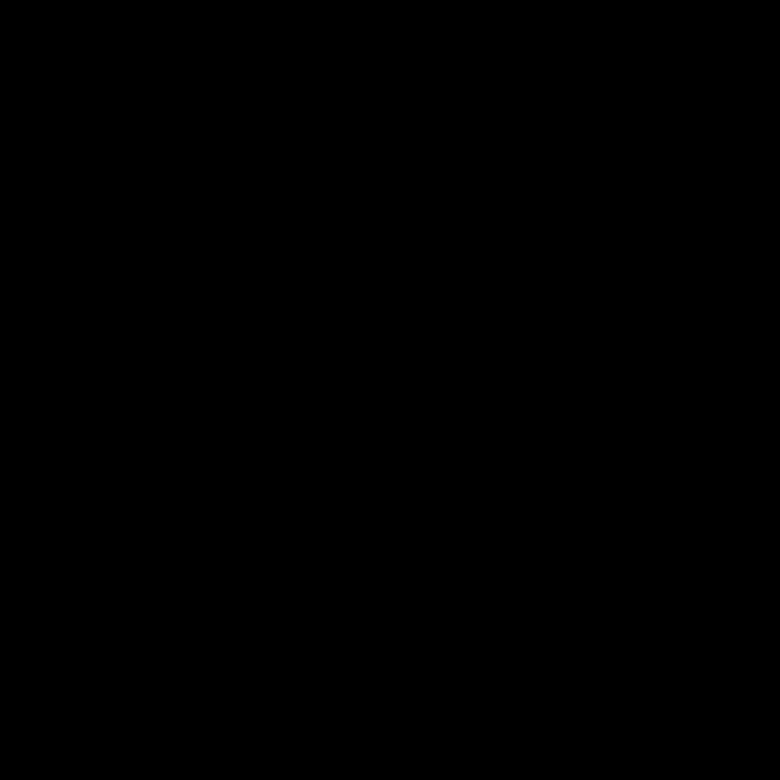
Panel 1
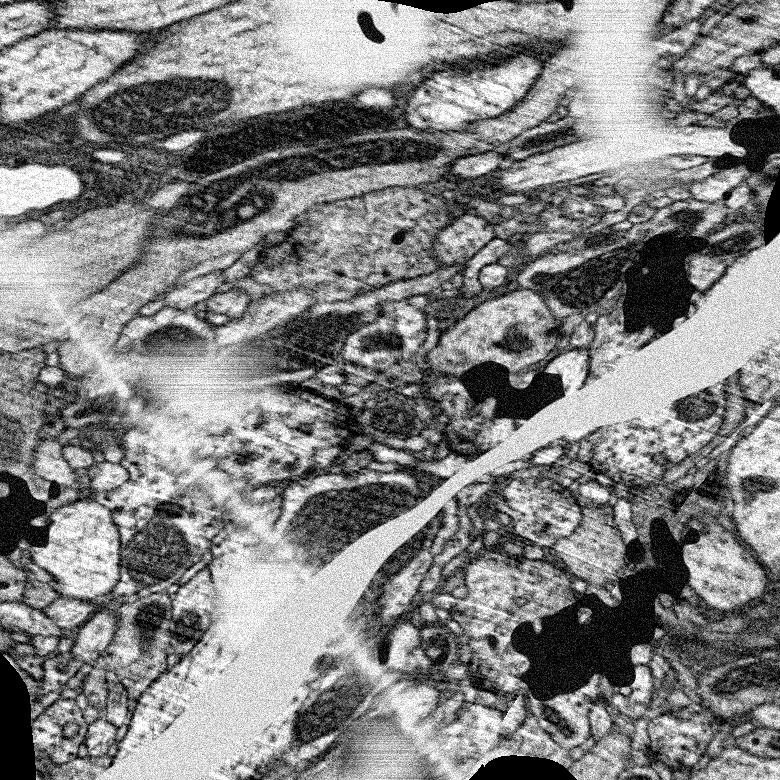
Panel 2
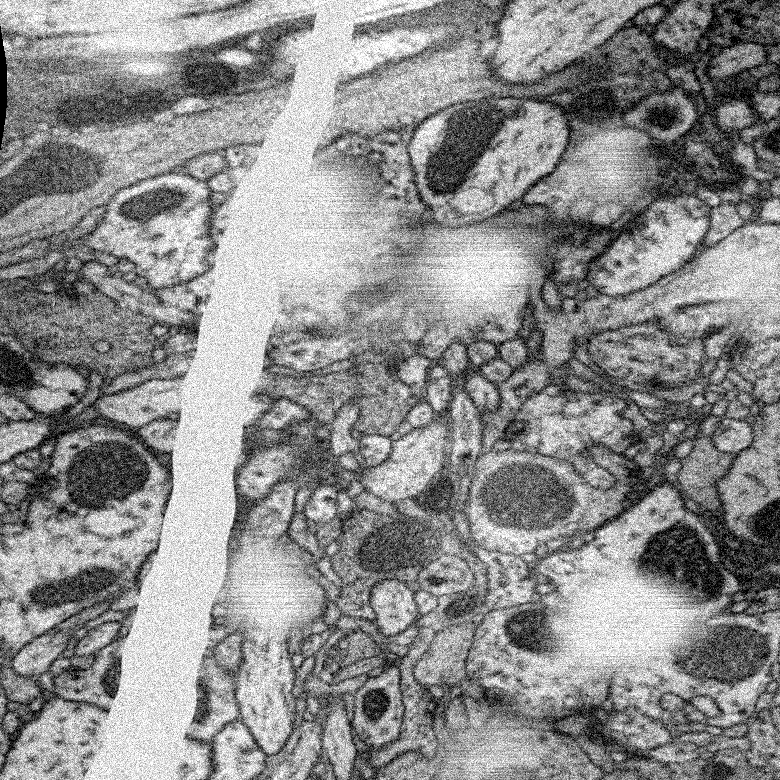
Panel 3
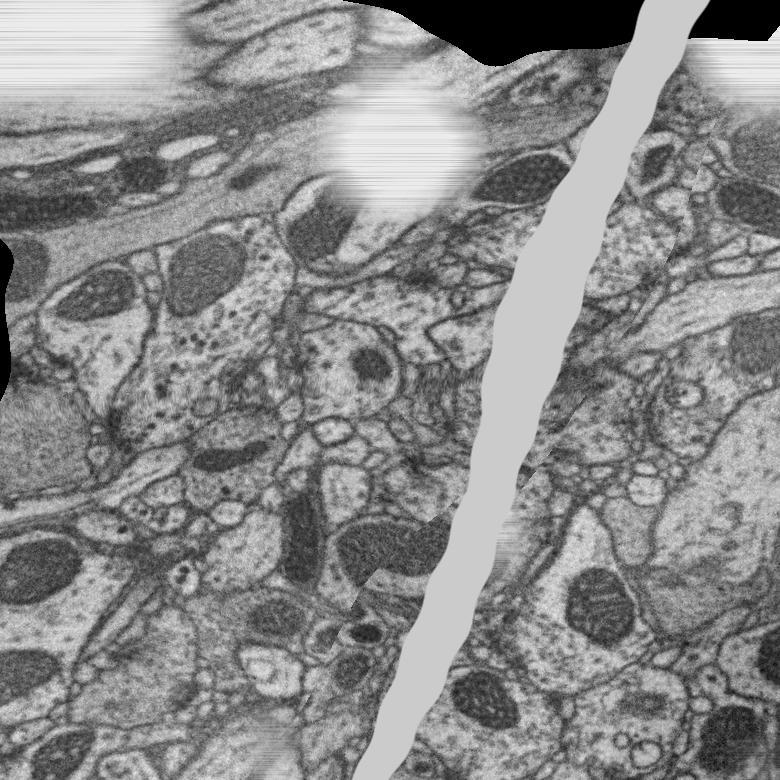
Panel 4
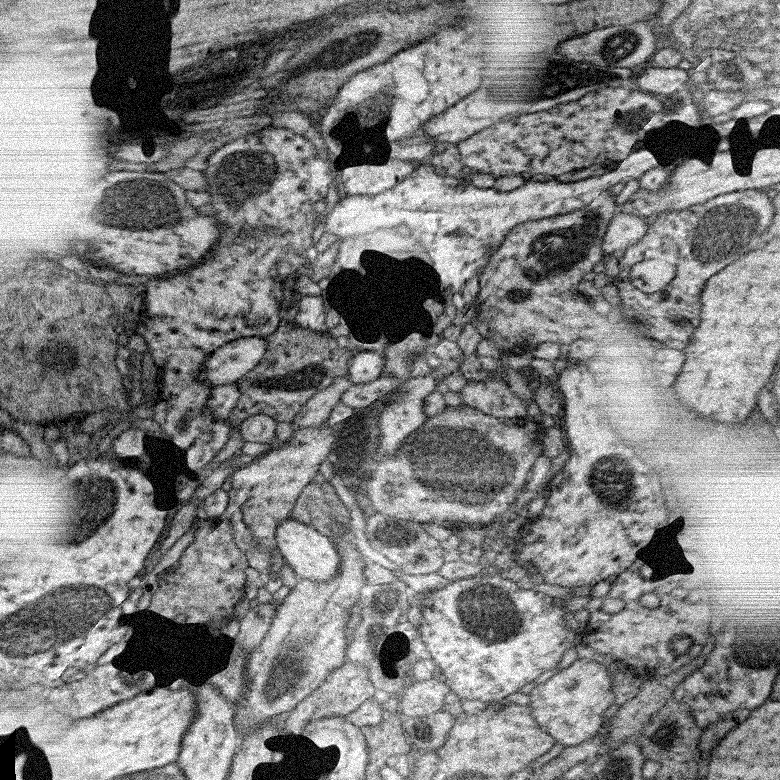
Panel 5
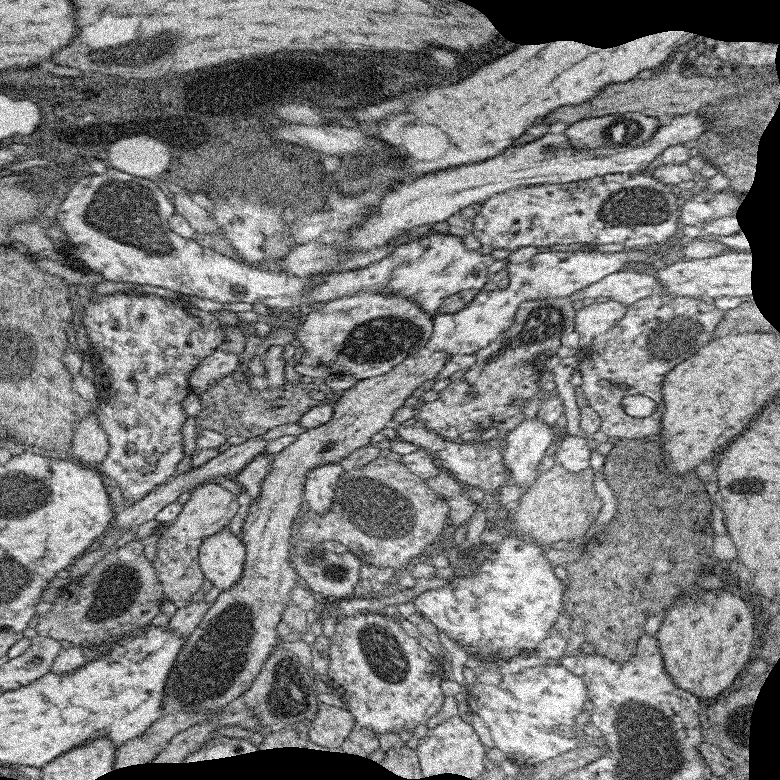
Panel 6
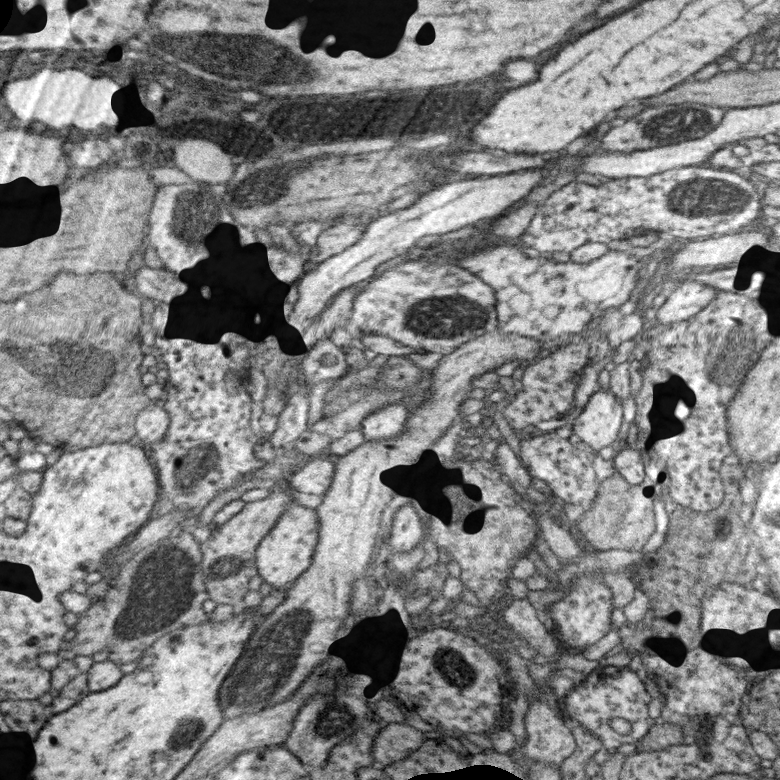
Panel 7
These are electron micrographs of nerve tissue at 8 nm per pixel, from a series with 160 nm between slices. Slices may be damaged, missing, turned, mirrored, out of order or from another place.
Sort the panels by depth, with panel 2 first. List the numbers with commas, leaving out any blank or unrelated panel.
2, 7, 6, 5, 4, 3

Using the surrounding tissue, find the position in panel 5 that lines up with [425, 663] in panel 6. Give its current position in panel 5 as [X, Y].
[530, 607]

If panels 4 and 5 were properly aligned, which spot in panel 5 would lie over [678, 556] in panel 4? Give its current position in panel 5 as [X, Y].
[682, 428]

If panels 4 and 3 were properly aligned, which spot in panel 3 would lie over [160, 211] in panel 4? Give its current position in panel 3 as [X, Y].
[246, 117]

